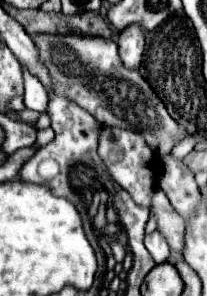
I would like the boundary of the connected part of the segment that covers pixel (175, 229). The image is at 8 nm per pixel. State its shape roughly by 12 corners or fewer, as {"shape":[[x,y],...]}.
{"shape":[[156,188],[152,210],[170,248],[182,254],[184,220]]}

